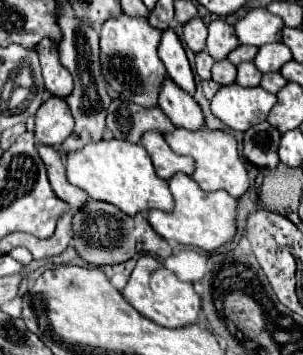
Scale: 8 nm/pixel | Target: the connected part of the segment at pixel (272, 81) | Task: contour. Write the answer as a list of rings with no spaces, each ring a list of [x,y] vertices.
[[[273,72],[273,74],[263,74],[263,80],[259,86],[271,94],[277,94],[285,84],[287,84],[287,80],[279,72]]]

